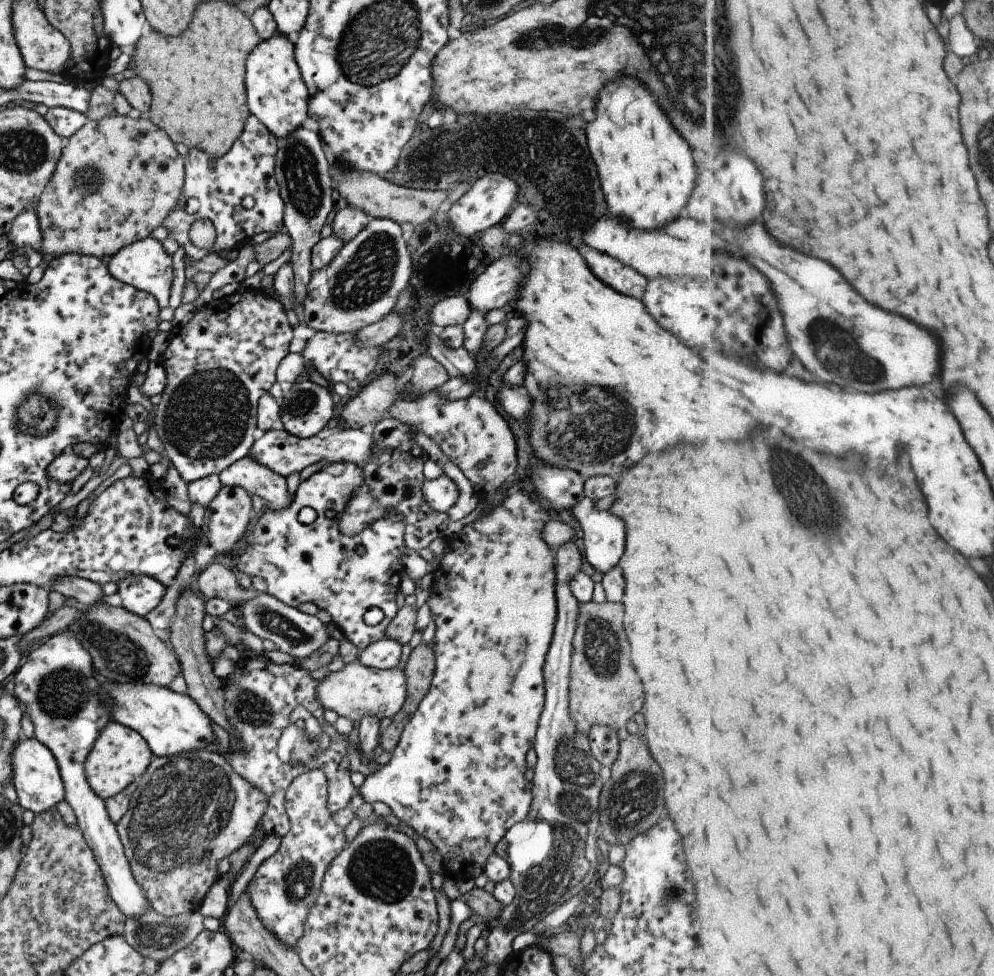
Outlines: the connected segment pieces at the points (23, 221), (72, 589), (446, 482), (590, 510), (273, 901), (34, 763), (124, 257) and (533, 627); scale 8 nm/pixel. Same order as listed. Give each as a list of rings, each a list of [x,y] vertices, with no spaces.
[[[25,210],[13,218],[11,230],[6,234],[10,247],[23,248],[29,246],[35,252],[40,252],[42,247],[41,230],[34,210]]]
[[[77,577],[59,578],[55,584],[51,584],[50,588],[63,594],[65,598],[75,598],[82,607],[97,604],[97,602],[120,603],[116,596],[108,598],[101,594],[100,584]]]
[[[448,475],[421,482],[423,500],[439,513],[446,513],[457,500],[457,486]]]
[[[585,497],[571,512],[583,532],[583,558],[602,574],[618,566],[624,549],[623,522],[607,511],[597,510],[593,501]]]
[[[317,769],[307,770],[290,781],[284,792],[284,810],[290,824],[289,831],[280,838],[281,842],[277,851],[258,865],[244,890],[259,922],[265,926],[265,930],[269,930],[283,946],[291,949],[303,932],[309,906],[313,906],[317,898],[317,890],[319,890],[325,870],[347,843],[343,836],[343,828],[333,822],[331,813],[327,810],[326,784],[325,775]]]
[[[21,736],[15,748],[11,750],[9,760],[11,760],[11,770],[13,771],[13,774],[11,774],[11,780],[16,792],[16,802],[24,811],[31,811],[34,815],[41,814],[41,812],[53,808],[57,802],[64,800],[65,790],[57,768],[57,762],[55,762],[53,754],[51,754],[51,752],[49,752],[49,750],[47,750],[37,739]]]
[[[145,237],[141,240],[131,242],[117,250],[113,256],[109,256],[105,263],[109,274],[126,285],[131,285],[137,290],[151,294],[160,307],[167,306],[169,298],[169,288],[173,280],[173,268],[171,267],[171,256],[163,250],[161,243],[155,238]]]
[[[510,489],[499,506],[495,506],[493,510],[485,512],[485,515],[477,517],[458,532],[445,537],[446,546],[443,556],[439,566],[433,570],[437,576],[432,578],[432,584],[425,602],[429,606],[430,620],[435,624],[431,642],[435,670],[431,677],[431,686],[429,686],[425,698],[421,698],[417,710],[411,714],[411,718],[405,723],[399,740],[397,740],[397,746],[391,751],[389,762],[380,766],[379,770],[369,773],[359,788],[354,788],[363,802],[384,802],[399,822],[409,826],[417,836],[429,840],[435,846],[435,850],[441,854],[445,872],[454,873],[462,869],[472,879],[483,873],[485,860],[494,853],[493,850],[497,842],[503,838],[505,832],[513,824],[523,822],[525,817],[528,816],[532,797],[530,784],[523,777],[526,769],[525,756],[526,752],[533,748],[535,731],[543,708],[545,690],[541,672],[543,672],[545,656],[547,656],[549,650],[557,612],[554,588],[554,553],[544,540],[541,540],[541,530],[549,522],[549,514],[541,508],[541,502],[533,500],[532,497],[533,494],[529,491]]]

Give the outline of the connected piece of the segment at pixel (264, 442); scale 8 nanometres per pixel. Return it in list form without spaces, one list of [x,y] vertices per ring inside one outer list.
[[[276,426],[254,440],[248,454],[255,462],[267,466],[269,470],[285,479],[292,473],[299,473],[303,468],[323,461],[329,464],[332,462],[352,462],[358,467],[365,466],[365,462],[373,460],[375,442],[371,440],[369,430],[341,429],[341,432],[333,432],[333,434],[327,434],[323,438],[313,435],[300,439]]]

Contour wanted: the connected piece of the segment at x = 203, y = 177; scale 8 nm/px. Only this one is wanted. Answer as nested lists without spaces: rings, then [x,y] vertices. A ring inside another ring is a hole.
[[[250,114],[241,134],[219,158],[205,154],[205,150],[189,148],[187,155],[182,157],[182,194],[177,198],[175,208],[161,222],[161,226],[167,230],[167,238],[173,239],[177,246],[183,248],[184,258],[197,261],[207,253],[219,254],[222,251],[238,249],[259,232],[284,232],[283,202],[274,176],[277,141],[278,139]],[[245,196],[253,198],[253,206],[249,210],[241,206],[241,200]],[[195,220],[209,220],[213,225],[215,240],[209,250],[201,250],[189,240],[188,230]]]

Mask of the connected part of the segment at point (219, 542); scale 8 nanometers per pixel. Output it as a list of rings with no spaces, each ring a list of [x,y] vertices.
[[[221,486],[205,507],[198,532],[217,554],[229,552],[252,516],[250,495],[239,486]]]

